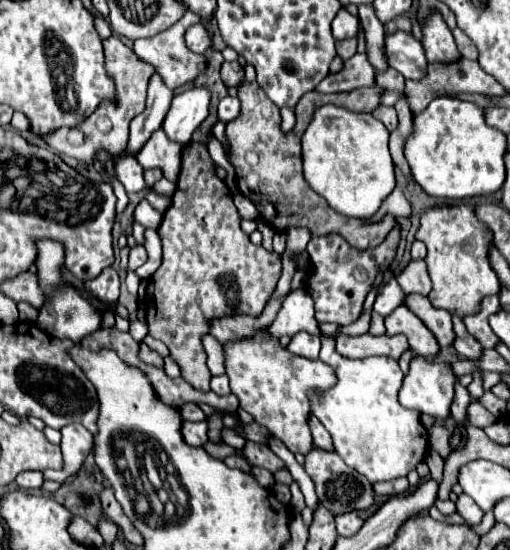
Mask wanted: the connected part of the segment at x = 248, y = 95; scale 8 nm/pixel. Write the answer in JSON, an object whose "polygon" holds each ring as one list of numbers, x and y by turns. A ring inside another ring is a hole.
{"polygon":[[243,81,239,87,239,101,241,101,241,115,227,123,225,135,227,135,227,159,235,169,237,177,237,187,243,197,247,197,263,217,267,225,271,225,275,231,285,233,291,227,305,227,311,231,311,237,321,237,321,235,331,235,337,233,341,235,351,247,355,249,373,249,377,247,389,229,395,225,393,215,385,215,377,223,369,223,363,219,355,217,345,217,337,213,335,209,329,207,329,203,309,189,307,181,301,177,301,133,305,131,305,125,309,125,313,109,317,105,333,103,333,105,343,105,349,111,373,111,379,107,379,93,383,89,379,87,369,87,369,89,353,89,353,91,343,91,343,93,319,93,319,91,309,91,305,93,299,103,297,103,297,123,289,133,283,133,281,129,281,115,279,107,269,101,269,97,259,91,251,89,251,83]]}

